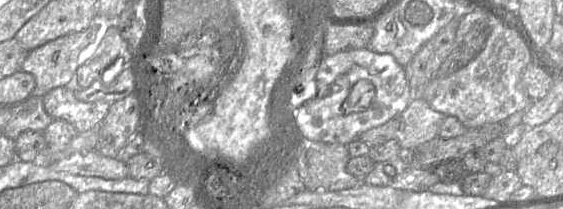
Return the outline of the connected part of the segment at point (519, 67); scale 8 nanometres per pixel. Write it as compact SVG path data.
M495 23L483 49L466 66L445 77L433 77L423 86L414 90L413 97L421 97L435 110L446 116L456 117L467 129L485 124L503 122L510 115L526 110L531 104L523 84L522 72L534 60L534 54L523 34L504 23Z

